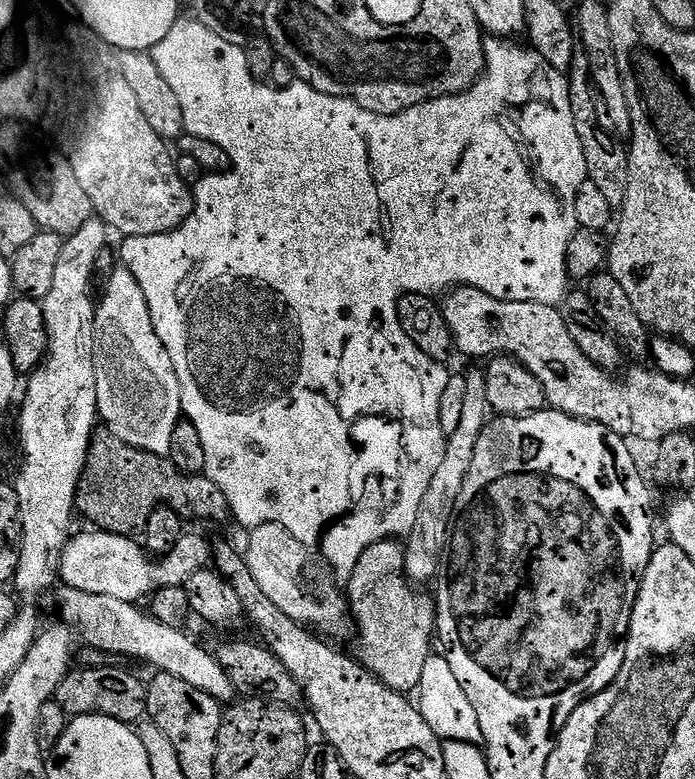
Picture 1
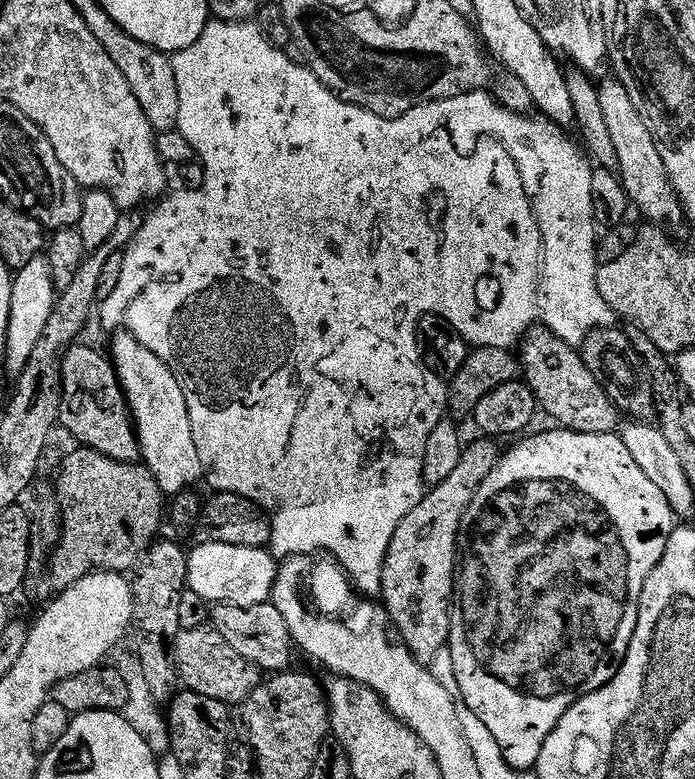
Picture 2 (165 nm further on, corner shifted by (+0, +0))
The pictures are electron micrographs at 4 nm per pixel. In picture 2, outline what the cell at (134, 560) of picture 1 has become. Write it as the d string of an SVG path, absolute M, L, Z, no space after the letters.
M217 540L203 543L187 553L187 591L198 594L212 606L233 604L249 608L271 601L278 560L267 547L226 546Z

